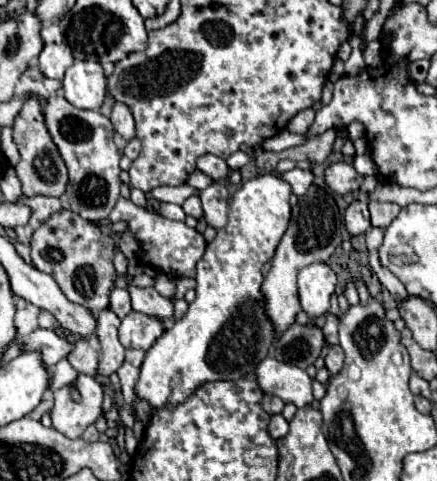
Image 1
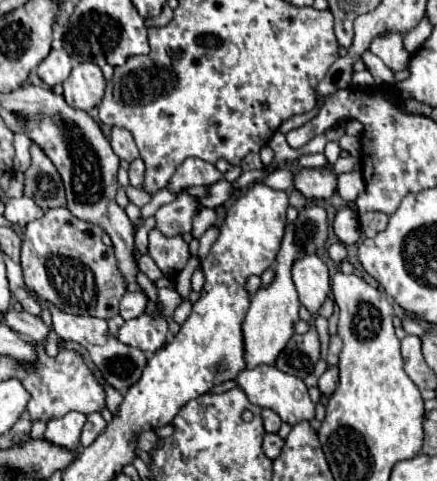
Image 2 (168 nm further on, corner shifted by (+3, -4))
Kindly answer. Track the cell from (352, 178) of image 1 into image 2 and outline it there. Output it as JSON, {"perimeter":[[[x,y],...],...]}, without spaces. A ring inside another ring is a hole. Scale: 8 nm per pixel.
{"perimeter":[[[302,168],[294,174],[292,188],[306,198],[328,200],[336,192],[336,174],[330,168]]]}

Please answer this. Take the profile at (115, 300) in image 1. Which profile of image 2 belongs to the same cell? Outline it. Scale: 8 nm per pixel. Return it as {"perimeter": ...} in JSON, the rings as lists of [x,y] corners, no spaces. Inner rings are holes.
{"perimeter":[[[136,290],[136,292],[128,292],[122,302],[120,302],[120,316],[124,320],[132,320],[132,318],[138,318],[146,312],[146,304],[148,304],[148,298],[144,296],[142,290]]]}

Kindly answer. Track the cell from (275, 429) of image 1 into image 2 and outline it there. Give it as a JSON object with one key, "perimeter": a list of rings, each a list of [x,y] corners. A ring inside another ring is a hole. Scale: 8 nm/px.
{"perimeter":[[[266,434],[266,438],[264,438],[264,454],[270,460],[274,460],[274,458],[280,456],[282,446],[284,446],[284,440],[278,434]]]}

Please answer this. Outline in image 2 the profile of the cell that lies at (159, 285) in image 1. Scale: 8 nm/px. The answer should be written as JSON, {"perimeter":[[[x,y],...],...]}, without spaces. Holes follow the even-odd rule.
{"perimeter":[[[150,314],[138,316],[134,320],[124,322],[124,326],[118,332],[118,340],[122,344],[128,344],[152,354],[166,344],[168,322],[166,318],[152,318]]]}

